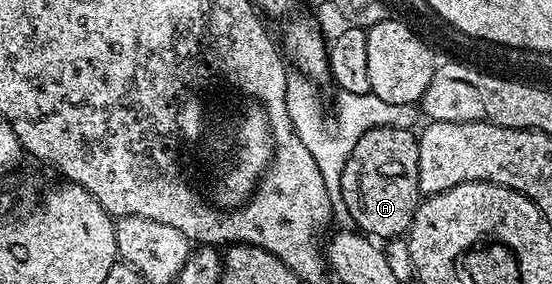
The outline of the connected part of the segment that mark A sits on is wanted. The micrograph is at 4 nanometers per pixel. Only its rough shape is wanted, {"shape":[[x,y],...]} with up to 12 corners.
{"shape":[[370,128],[346,160],[342,200],[376,240],[407,235],[422,201],[418,138]]}

